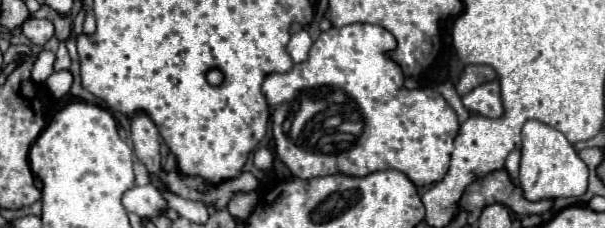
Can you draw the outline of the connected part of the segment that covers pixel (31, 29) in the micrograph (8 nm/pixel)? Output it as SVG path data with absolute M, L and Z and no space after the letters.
M27 20L21 30L33 44L47 42L53 36L53 24L47 20Z

